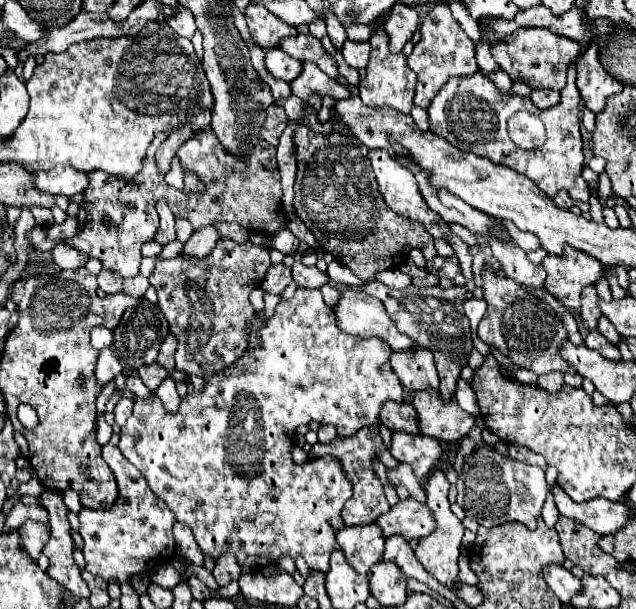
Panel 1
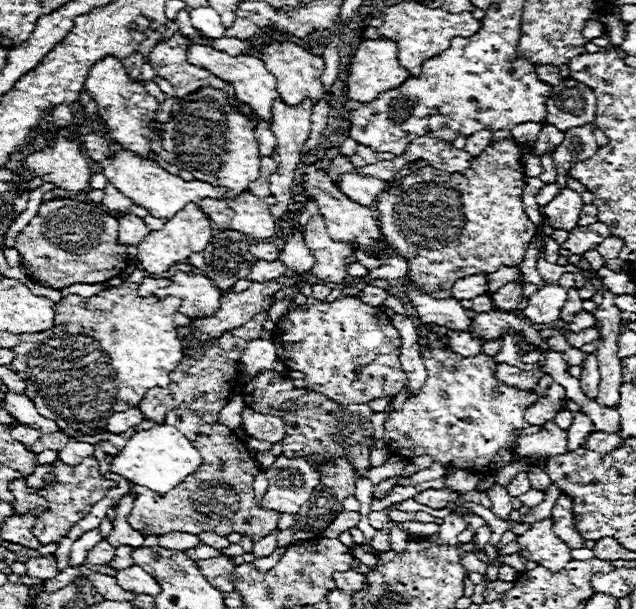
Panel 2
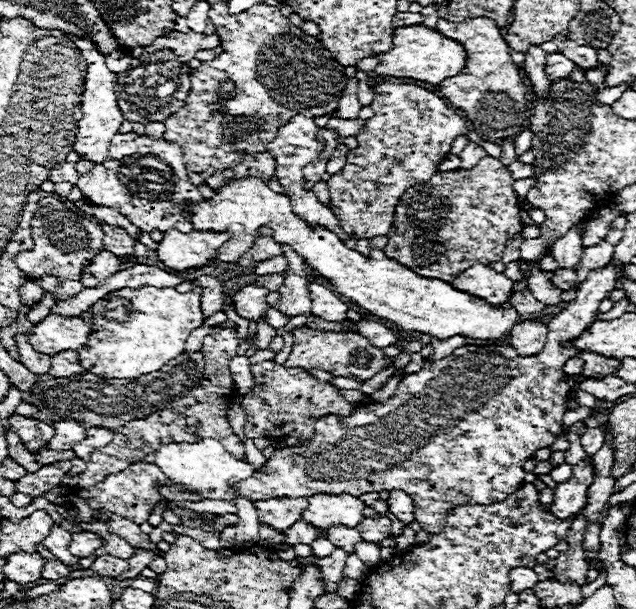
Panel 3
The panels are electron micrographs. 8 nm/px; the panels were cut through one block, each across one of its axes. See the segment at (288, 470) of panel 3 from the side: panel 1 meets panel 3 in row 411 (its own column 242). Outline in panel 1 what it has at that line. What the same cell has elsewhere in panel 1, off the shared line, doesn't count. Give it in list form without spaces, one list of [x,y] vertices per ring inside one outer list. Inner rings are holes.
[[[296,290],[296,294],[290,300],[280,300],[280,304],[274,310],[274,316],[266,322],[266,326],[262,330],[260,344],[254,350],[246,350],[230,366],[230,370],[226,370],[224,374],[220,372],[220,374],[208,376],[206,378],[206,388],[202,392],[194,392],[192,396],[188,396],[186,400],[182,400],[180,410],[176,414],[168,414],[162,408],[162,402],[156,398],[156,394],[150,394],[144,400],[142,398],[136,398],[134,400],[134,412],[128,418],[128,422],[122,426],[118,448],[122,450],[122,454],[126,456],[126,460],[132,462],[146,476],[150,490],[156,496],[160,496],[170,506],[170,510],[176,514],[176,520],[182,522],[182,524],[186,524],[186,526],[190,526],[190,530],[192,530],[198,546],[214,562],[218,560],[218,556],[230,552],[230,554],[234,554],[238,558],[240,566],[244,566],[244,568],[264,568],[270,562],[276,564],[282,556],[290,556],[292,560],[296,560],[298,556],[302,556],[312,570],[326,572],[328,570],[330,554],[334,550],[338,550],[336,532],[340,528],[344,528],[344,522],[342,522],[340,512],[344,508],[344,502],[352,496],[354,486],[352,486],[352,482],[350,482],[348,474],[344,472],[344,468],[342,468],[342,464],[340,464],[338,458],[324,456],[318,458],[318,460],[314,460],[314,462],[308,462],[308,464],[296,464],[290,458],[290,438],[294,436],[296,426],[310,424],[312,421],[336,426],[338,436],[354,436],[362,426],[380,426],[380,410],[382,410],[384,402],[388,402],[388,400],[394,400],[398,404],[404,402],[404,390],[398,384],[398,378],[394,376],[394,372],[390,372],[390,364],[388,364],[388,356],[390,354],[392,354],[392,348],[382,338],[376,338],[376,336],[372,336],[372,338],[358,338],[358,336],[340,332],[336,328],[336,324],[334,324],[334,316],[330,316],[328,304],[322,300],[322,294],[318,290]]]

